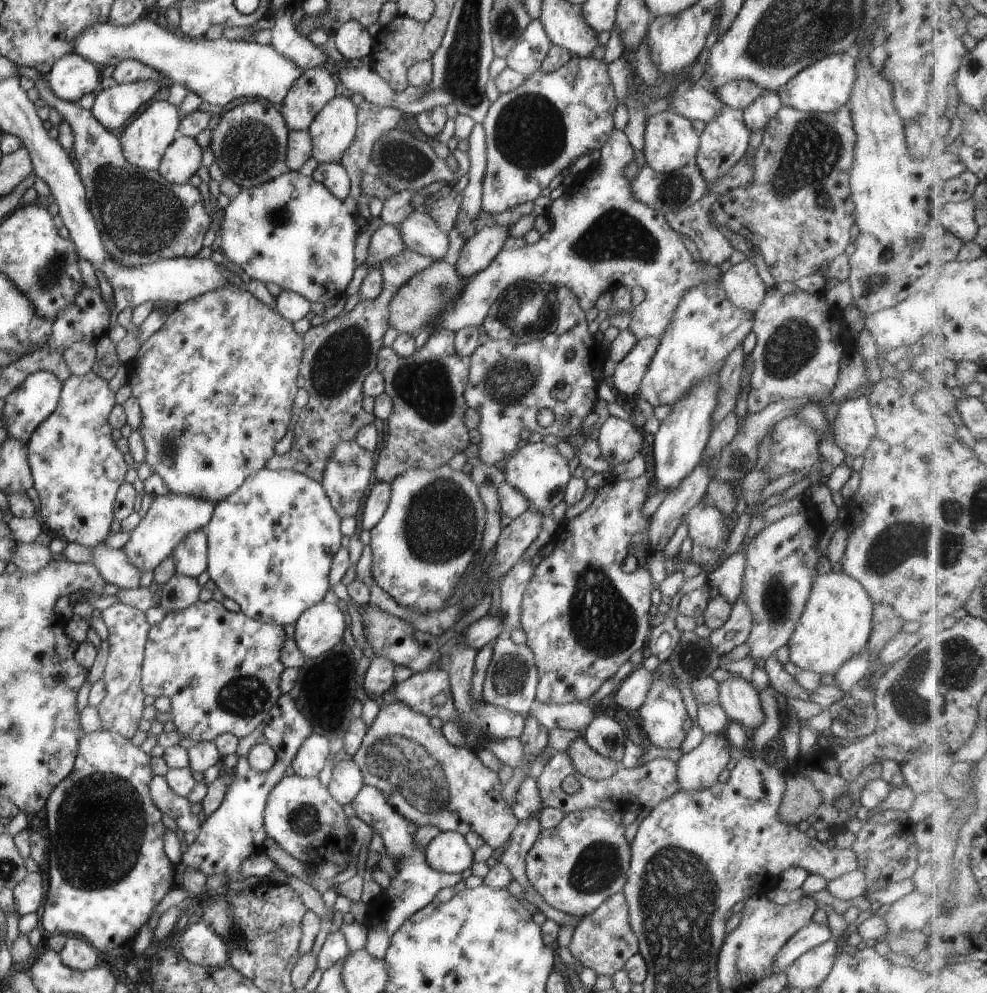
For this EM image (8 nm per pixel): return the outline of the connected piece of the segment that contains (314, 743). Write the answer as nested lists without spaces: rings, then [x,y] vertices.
[[[312,733],[303,741],[291,765],[296,775],[303,778],[317,777],[330,757],[329,741],[317,733]]]

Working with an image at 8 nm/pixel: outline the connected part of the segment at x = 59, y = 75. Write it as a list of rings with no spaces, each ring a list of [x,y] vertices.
[[[76,53],[66,54],[56,60],[47,76],[54,94],[66,102],[73,103],[86,94],[96,93],[101,79],[101,69]]]

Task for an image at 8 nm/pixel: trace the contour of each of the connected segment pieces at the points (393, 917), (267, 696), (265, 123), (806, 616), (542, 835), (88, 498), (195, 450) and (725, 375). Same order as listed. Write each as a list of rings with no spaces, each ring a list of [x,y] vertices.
[[[364,785],[351,804],[356,817],[368,824],[372,831],[376,831],[382,837],[386,855],[394,857],[399,862],[399,870],[395,878],[391,880],[390,888],[383,890],[378,902],[372,905],[367,930],[368,942],[366,942],[366,948],[364,948],[370,956],[384,959],[388,946],[390,946],[390,938],[394,936],[398,928],[401,928],[402,924],[405,924],[406,920],[409,920],[410,916],[413,916],[418,910],[433,902],[440,890],[447,887],[453,888],[461,882],[462,874],[442,873],[433,870],[426,863],[425,848],[418,849],[413,842],[418,827],[398,815],[376,788]]]
[[[214,599],[208,602],[196,601],[192,606],[188,606],[184,610],[178,612],[168,612],[165,614],[164,619],[155,626],[150,627],[148,638],[145,644],[145,659],[143,662],[142,682],[141,687],[144,694],[150,694],[155,698],[160,696],[168,696],[170,698],[170,714],[172,720],[176,725],[177,730],[186,738],[198,741],[214,741],[218,736],[223,733],[229,733],[236,736],[239,740],[251,734],[260,724],[269,716],[270,710],[274,704],[281,698],[282,692],[279,688],[279,681],[281,673],[285,670],[282,660],[280,660],[280,653],[282,646],[284,646],[286,634],[284,627],[279,624],[262,623],[259,620],[252,620],[246,616],[242,611],[232,612],[227,610],[221,602]]]
[[[255,99],[221,114],[218,125],[211,132],[210,146],[224,176],[247,189],[289,171],[286,152],[290,131],[282,112]]]
[[[846,572],[819,574],[812,584],[804,612],[788,640],[789,658],[800,670],[835,673],[844,662],[862,652],[871,635],[873,602],[866,588]]]
[[[586,808],[564,815],[562,822],[550,830],[541,830],[526,856],[530,885],[551,908],[576,917],[594,912],[606,898],[618,893],[626,883],[626,870],[631,862],[629,843],[624,838],[622,813]]]
[[[94,371],[82,376],[71,374],[70,378],[63,382],[58,406],[42,421],[27,443],[29,465],[33,471],[33,486],[41,502],[41,521],[54,532],[66,536],[68,542],[87,547],[106,542],[111,522],[115,519],[113,504],[116,492],[124,484],[125,474],[129,469],[124,461],[124,453],[116,447],[116,442],[112,438],[113,428],[109,423],[109,414],[116,405],[114,396],[115,393],[108,386],[108,381]]]
[[[234,284],[201,294],[174,308],[166,324],[162,324],[162,328],[145,340],[144,344],[140,345],[138,354],[126,363],[127,383],[130,385],[132,396],[138,400],[142,410],[142,424],[139,430],[146,446],[146,463],[154,473],[161,476],[171,492],[196,496],[196,498],[217,503],[224,500],[226,496],[230,496],[249,476],[266,466],[266,462],[275,455],[276,444],[284,438],[289,425],[294,421],[292,404],[299,389],[296,378],[300,374],[303,352],[303,335],[294,330],[293,323],[288,322],[279,312],[275,312],[273,308],[269,308],[267,304],[260,301],[251,290],[244,291]]]
[[[736,346],[726,358],[718,373],[718,406],[712,414],[712,430],[736,408],[736,400],[741,392],[740,378],[744,372],[745,352],[742,346]]]

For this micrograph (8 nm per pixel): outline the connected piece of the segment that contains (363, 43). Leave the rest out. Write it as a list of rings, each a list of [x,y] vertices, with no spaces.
[[[348,21],[331,35],[331,44],[351,64],[357,64],[359,59],[370,56],[374,38],[358,21]]]

